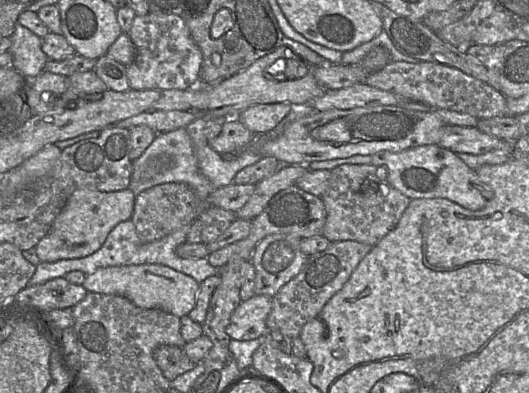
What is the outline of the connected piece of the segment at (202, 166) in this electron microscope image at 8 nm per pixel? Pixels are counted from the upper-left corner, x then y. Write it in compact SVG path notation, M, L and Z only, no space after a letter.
M197 118L186 130L191 138L198 166L202 174L208 178L214 189L228 186L243 168L256 163L263 156L256 151L256 146L246 147L236 154L233 160L224 160L221 154L213 150L205 136L205 128L209 118Z

